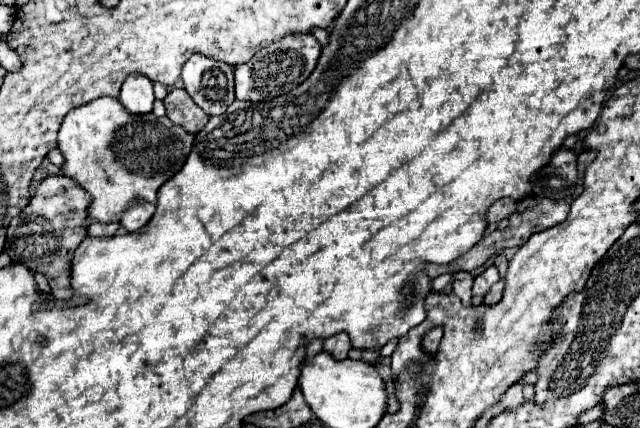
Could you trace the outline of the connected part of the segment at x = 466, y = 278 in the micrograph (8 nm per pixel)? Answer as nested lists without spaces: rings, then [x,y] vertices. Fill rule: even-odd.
[[[456,272],[452,282],[452,292],[460,298],[464,306],[471,305],[472,299],[472,274],[470,272]]]

